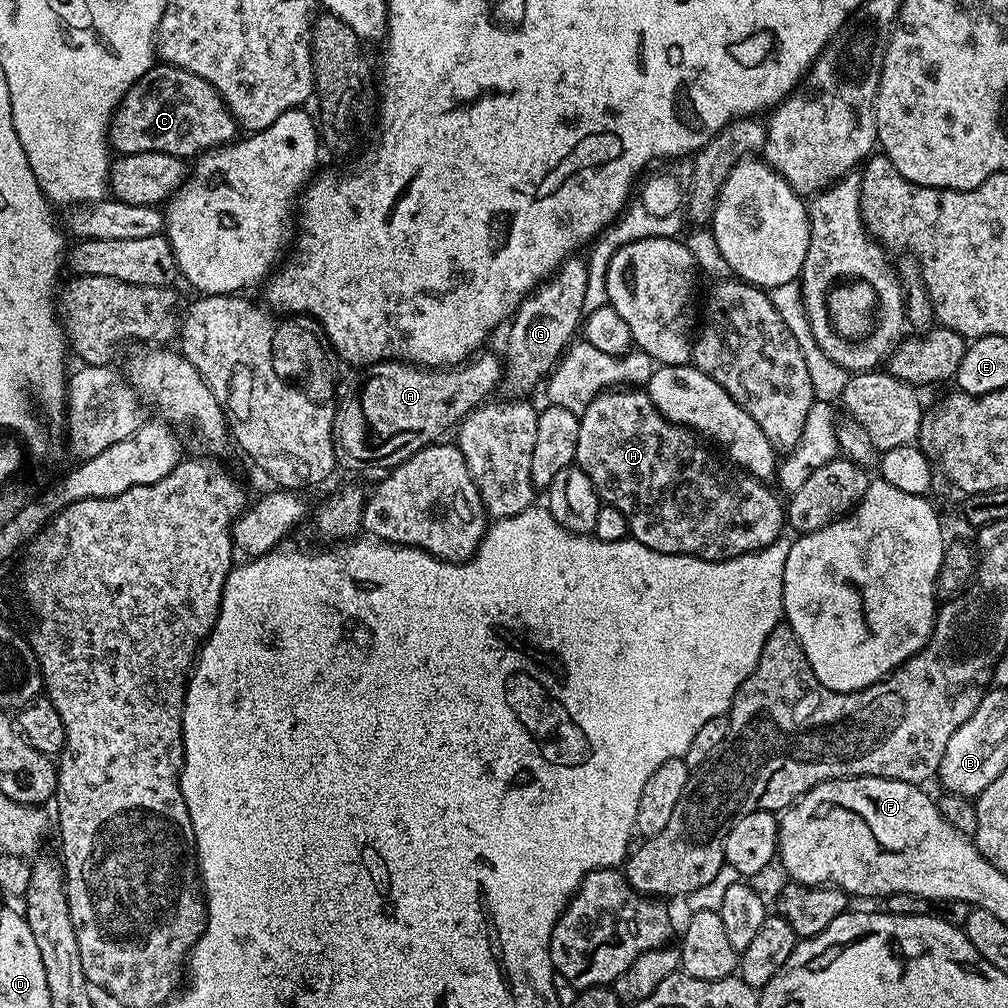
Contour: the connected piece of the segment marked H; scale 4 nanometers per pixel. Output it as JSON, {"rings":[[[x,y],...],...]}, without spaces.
{"rings":[[[632,386],[625,387],[623,390],[619,387],[611,387],[598,393],[589,402],[584,412],[578,416],[580,425],[578,426],[577,452],[574,461],[575,467],[582,469],[590,478],[590,482],[596,487],[596,492],[600,495],[601,501],[604,504],[609,504],[618,510],[622,510],[622,514],[626,514],[631,539],[638,541],[642,546],[646,546],[650,550],[658,550],[667,556],[697,556],[699,560],[733,560],[735,556],[745,556],[777,543],[781,539],[780,531],[785,531],[786,528],[786,508],[782,500],[779,500],[768,489],[769,485],[765,481],[759,480],[756,476],[750,475],[749,472],[745,472],[743,468],[735,467],[723,459],[720,461],[711,452],[713,449],[693,429],[667,420],[656,409],[647,391],[640,390],[640,392],[635,392],[634,389],[636,388]]]}

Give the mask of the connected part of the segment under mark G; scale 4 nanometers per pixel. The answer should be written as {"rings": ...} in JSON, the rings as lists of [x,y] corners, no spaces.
{"rings":[[[569,258],[561,264],[559,270],[554,273],[552,276],[549,276],[531,296],[528,296],[527,299],[520,304],[520,307],[517,309],[514,319],[511,321],[512,329],[508,332],[508,349],[505,352],[502,352],[502,363],[504,365],[504,374],[502,377],[502,392],[505,392],[503,395],[508,398],[528,398],[531,397],[531,392],[535,390],[536,387],[541,384],[542,381],[556,368],[557,364],[561,361],[561,357],[564,356],[565,352],[568,351],[570,345],[573,343],[574,337],[572,335],[577,335],[578,329],[581,327],[582,321],[585,319],[586,313],[584,311],[583,302],[586,297],[586,282],[587,282],[587,270],[588,265],[583,259],[576,260],[580,258]]]}

